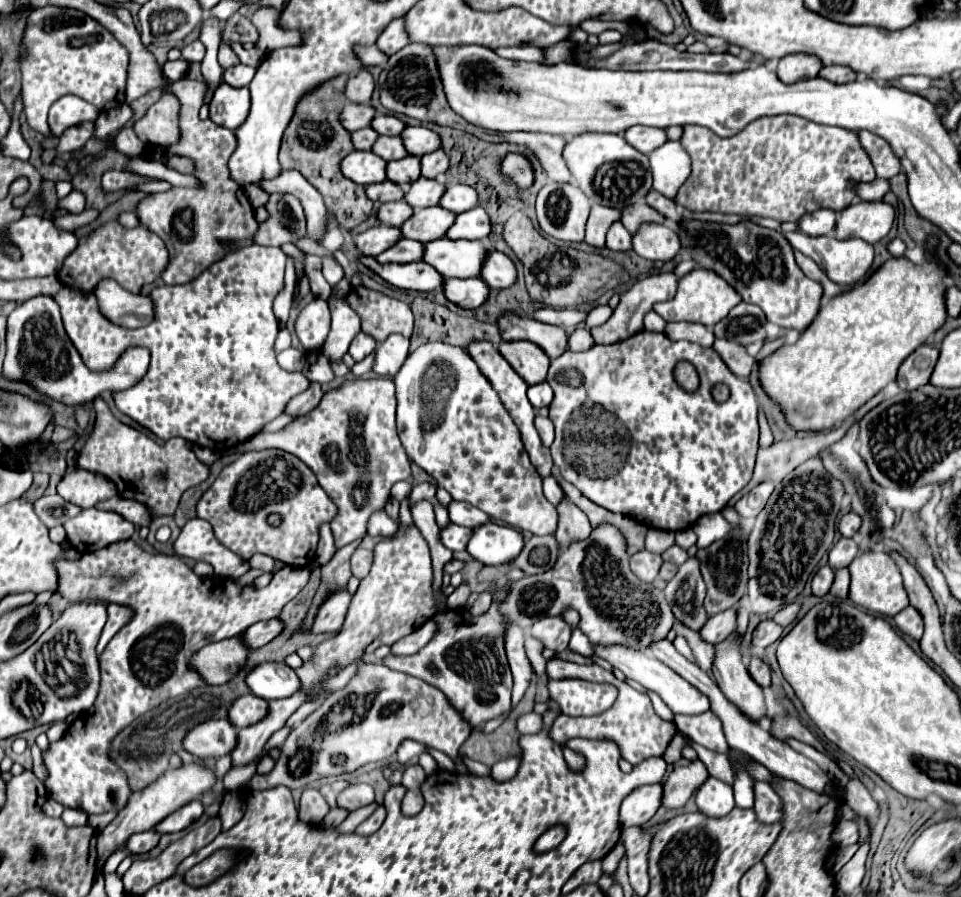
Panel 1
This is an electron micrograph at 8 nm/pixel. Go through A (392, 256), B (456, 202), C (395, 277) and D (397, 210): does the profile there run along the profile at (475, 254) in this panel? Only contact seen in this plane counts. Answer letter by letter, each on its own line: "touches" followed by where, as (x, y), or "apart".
A: touches (422, 251)
B: apart
C: touches (432, 267)
D: apart

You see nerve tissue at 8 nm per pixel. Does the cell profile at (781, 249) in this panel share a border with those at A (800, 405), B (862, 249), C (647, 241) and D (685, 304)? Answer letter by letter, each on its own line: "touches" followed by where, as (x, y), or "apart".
A: touches (813, 320)
B: touches (787, 241)
C: touches (679, 239)
D: touches (723, 278)

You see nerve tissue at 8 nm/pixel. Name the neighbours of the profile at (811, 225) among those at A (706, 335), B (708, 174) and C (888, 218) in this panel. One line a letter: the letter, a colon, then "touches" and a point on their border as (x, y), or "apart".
A: apart
B: touches (817, 210)
C: touches (835, 223)

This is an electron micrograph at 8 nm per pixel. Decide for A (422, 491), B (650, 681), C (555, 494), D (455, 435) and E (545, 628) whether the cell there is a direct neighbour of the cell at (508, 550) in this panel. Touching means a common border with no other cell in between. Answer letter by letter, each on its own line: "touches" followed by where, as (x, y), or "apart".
A: apart
B: apart
C: apart
D: touches (506, 525)
E: apart

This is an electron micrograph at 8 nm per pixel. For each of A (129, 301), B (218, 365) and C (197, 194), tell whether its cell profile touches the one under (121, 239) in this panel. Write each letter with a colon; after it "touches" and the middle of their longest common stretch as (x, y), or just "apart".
A: touches (118, 283)
B: touches (77, 288)
C: touches (161, 240)

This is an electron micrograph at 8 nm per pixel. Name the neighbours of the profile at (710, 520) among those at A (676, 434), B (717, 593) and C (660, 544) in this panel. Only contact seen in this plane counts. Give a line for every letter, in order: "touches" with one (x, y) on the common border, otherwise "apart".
A: touches (703, 515)
B: touches (716, 540)
C: apart

